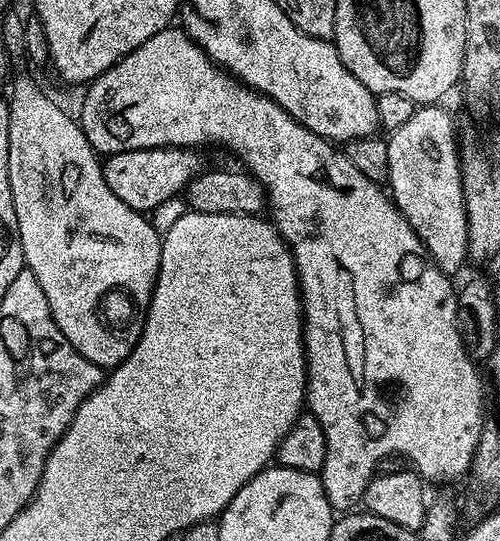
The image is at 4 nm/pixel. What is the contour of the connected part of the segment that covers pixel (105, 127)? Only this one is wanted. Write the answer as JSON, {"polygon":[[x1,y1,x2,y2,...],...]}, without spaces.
{"polygon":[[171,26,166,28,160,34,156,34,152,38,148,38,148,42,144,42,140,46,136,46,136,50,132,50,132,54,128,54,120,62,116,62,110,67,107,72,100,74,96,79,90,81,88,87,85,89,86,97,82,100,82,116,80,115,80,123,84,134,88,138,88,142,94,147,95,153,109,154,111,152,123,152,124,150,144,150,145,148,192,148,195,150,202,150,205,144,219,144,222,148,227,148,234,156,239,156,242,159,241,167,246,172,251,174,255,179,263,185,266,190,266,199,268,201,268,216,272,221,275,228,284,238,284,242,290,248,290,253,294,255,294,265,298,271,298,287,302,290,302,314,304,317,304,327,302,330,302,338,306,341,306,402,305,407,308,409,309,415,315,416,320,422,320,426,324,430,324,442,326,443,326,453,324,454,324,466,321,470,322,485,324,486,324,494,328,494,328,502,336,510,350,510,355,507,361,501,366,484,370,480,370,477,375,475,376,465,381,460,387,458,398,458,407,456,411,460,413,467,416,469,419,476,423,481,430,482,430,480,454,480,457,476,465,477,470,470,470,463,474,457,474,451,476,446,480,442,480,434,482,433,482,426,484,423,484,415,482,416,482,380,484,384,484,376,474,369,474,364,470,361,470,356,466,353,466,348,462,345,462,338,464,339,463,329,460,327,458,316,458,292,456,291,455,281,449,276,445,276,443,272,434,264,434,259,426,253,426,247,420,242,420,238,416,238,416,230,412,230,412,226,408,226,408,222,404,218,404,214,400,214,400,210,395,206,393,199,379,185,373,184,368,178,364,178,364,174,360,174,360,170,356,170,356,166,352,166,352,162,346,156,345,151,341,147,335,146,331,141,327,140,325,136,316,134,312,130,308,130,300,122,296,122,292,118,292,114,288,114,288,110,284,110,276,102,272,102,267,96,262,96,258,92,254,92,251,88,247,88,246,85,238,83,232,79,230,74,225,68,219,68,214,61,209,60,206,57,206,51,201,48,196,41,190,39,186,35,185,31,181,27]]}

